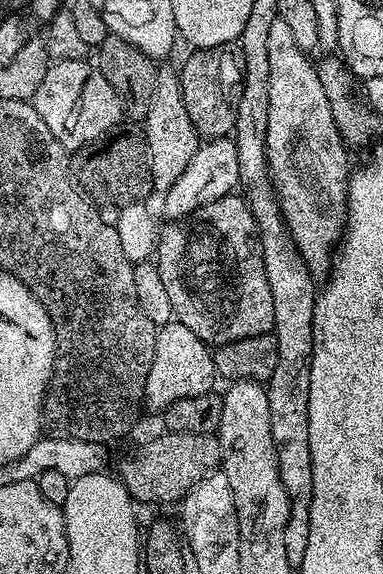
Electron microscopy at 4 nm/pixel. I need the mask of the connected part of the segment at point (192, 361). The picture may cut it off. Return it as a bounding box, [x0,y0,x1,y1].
[144,321,217,413]

